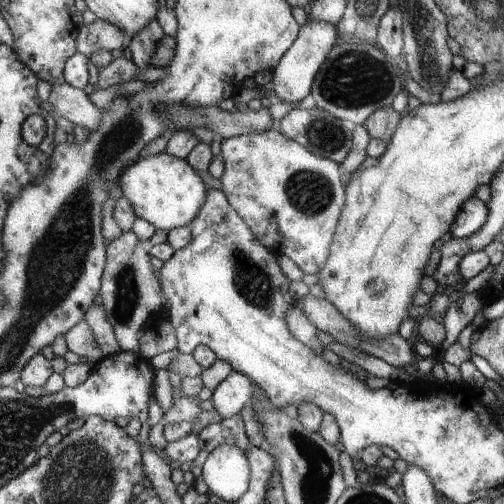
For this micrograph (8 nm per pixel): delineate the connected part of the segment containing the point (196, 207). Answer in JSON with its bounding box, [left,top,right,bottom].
[119,152,207,231]

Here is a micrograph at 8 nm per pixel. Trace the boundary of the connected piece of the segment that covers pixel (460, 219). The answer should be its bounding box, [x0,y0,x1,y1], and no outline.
[450,196,488,239]

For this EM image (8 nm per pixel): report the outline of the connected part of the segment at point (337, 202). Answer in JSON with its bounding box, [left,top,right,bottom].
[220,127,347,274]

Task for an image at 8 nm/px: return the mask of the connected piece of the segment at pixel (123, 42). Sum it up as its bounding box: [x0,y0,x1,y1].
[78,19,130,57]

